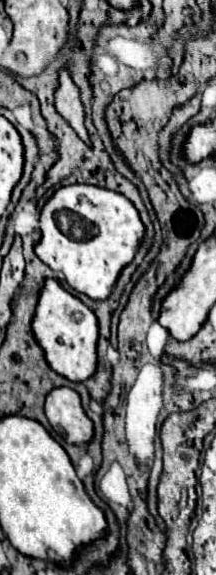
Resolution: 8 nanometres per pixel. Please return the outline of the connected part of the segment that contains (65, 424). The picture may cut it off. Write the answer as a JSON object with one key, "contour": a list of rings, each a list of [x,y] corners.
{"contour":[[[56,387],[46,397],[46,417],[66,443],[88,445],[94,437],[94,423],[82,409],[80,395],[68,387]]]}

